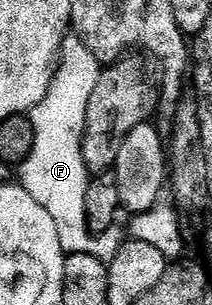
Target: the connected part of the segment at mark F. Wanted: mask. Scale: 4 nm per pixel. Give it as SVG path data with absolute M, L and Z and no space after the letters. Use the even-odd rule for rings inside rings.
M72 32L66 33L51 88L47 88L47 96L43 96L43 100L31 111L33 150L29 153L29 159L19 167L19 182L27 192L31 192L31 196L35 196L35 200L39 200L39 204L43 204L43 208L47 208L47 212L51 212L51 220L55 220L59 228L59 240L66 255L90 254L108 264L119 252L123 230L117 224L98 234L89 229L85 197L91 175L81 151L87 104L91 101L91 92L95 92L95 84L99 84L102 69L102 64L97 62L80 39Z

